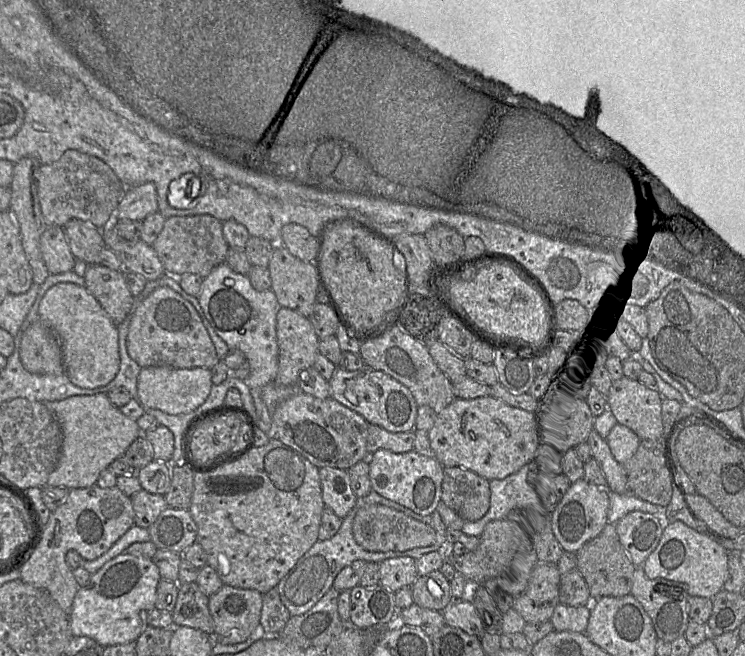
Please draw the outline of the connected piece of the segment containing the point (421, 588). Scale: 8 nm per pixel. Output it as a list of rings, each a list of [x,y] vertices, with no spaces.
[[[441,571],[418,576],[411,591],[413,603],[426,609],[443,611],[454,600],[450,582]]]

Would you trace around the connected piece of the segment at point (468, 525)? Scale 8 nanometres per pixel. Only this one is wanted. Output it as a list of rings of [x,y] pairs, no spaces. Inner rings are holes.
[[[530,466],[504,479],[489,481],[490,507],[484,517],[477,521],[465,521],[461,529],[468,536],[480,537],[485,526],[493,520],[509,520],[512,512],[547,513],[547,506],[539,496],[538,487],[530,480]]]

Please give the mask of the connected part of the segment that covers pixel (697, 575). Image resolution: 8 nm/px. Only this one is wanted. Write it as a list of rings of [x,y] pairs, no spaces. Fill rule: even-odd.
[[[681,521],[665,522],[660,541],[656,549],[644,561],[642,568],[649,579],[666,579],[665,582],[676,582],[677,586],[686,590],[691,597],[706,597],[712,599],[724,590],[728,577],[729,552],[713,538],[700,533]]]

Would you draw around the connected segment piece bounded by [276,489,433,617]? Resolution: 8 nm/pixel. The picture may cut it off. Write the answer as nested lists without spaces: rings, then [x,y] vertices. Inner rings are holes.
[[[372,490],[363,497],[358,497],[354,507],[350,510],[338,532],[330,539],[317,541],[295,564],[295,566],[280,580],[276,589],[284,606],[289,611],[291,617],[299,616],[309,611],[322,597],[330,590],[334,580],[340,571],[354,561],[363,560],[365,562],[381,563],[382,561],[395,557],[411,557],[414,560],[430,553],[431,549],[420,547],[406,551],[389,551],[389,552],[371,552],[362,548],[355,540],[353,535],[353,521],[356,513],[361,507],[371,504],[380,504],[397,511],[403,512],[407,516],[423,522],[433,527],[431,515],[422,516],[411,509],[382,497],[376,491]]]

